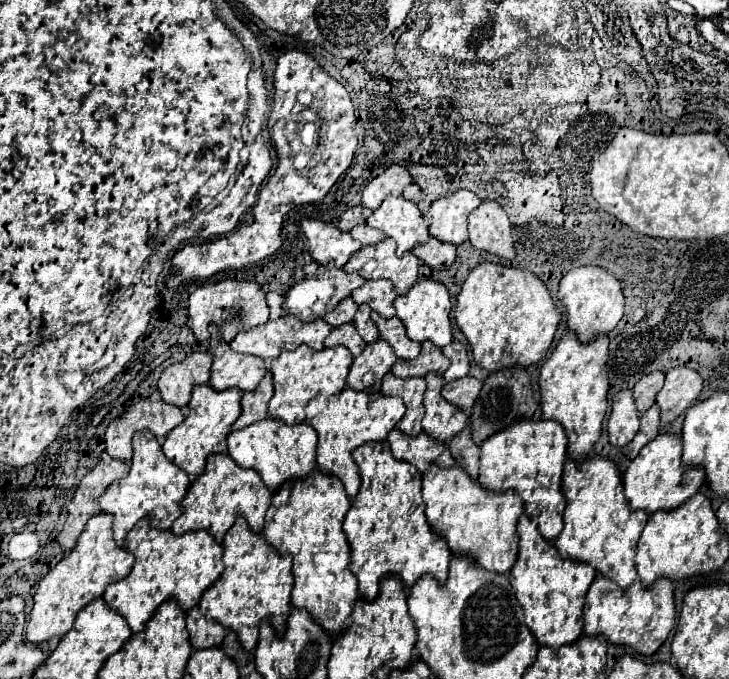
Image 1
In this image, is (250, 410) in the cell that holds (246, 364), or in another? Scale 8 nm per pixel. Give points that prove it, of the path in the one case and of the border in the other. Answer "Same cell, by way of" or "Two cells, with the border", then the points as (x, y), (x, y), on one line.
Two cells, with the border (243, 392), (255, 390), (255, 388), (257, 388), (257, 386), (259, 385), (259, 382), (261, 382), (261, 380), (265, 377), (265, 374), (269, 369)

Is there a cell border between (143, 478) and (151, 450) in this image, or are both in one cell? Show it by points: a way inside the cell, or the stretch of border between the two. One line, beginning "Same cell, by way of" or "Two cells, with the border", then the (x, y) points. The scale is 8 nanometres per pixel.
Same cell, by way of (145, 464)

